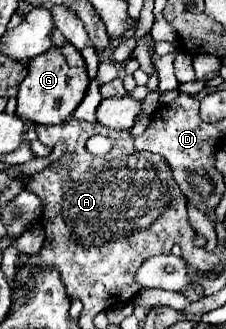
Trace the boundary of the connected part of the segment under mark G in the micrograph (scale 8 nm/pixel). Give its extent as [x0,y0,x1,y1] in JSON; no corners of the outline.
[16,44,88,124]

